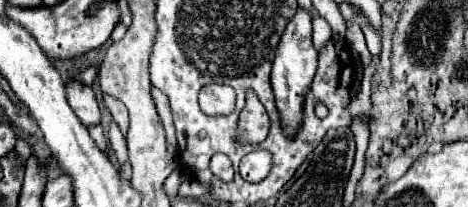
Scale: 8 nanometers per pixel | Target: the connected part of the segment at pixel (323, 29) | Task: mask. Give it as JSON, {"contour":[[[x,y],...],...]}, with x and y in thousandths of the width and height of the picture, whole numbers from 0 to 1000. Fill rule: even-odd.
{"contour":[[[675,77],[675,97],[671,97],[671,222],[679,232],[679,251],[692,232],[688,213],[692,213],[697,193],[705,193],[705,184],[709,184],[709,155],[705,155],[701,106],[688,97],[684,77]]]}

